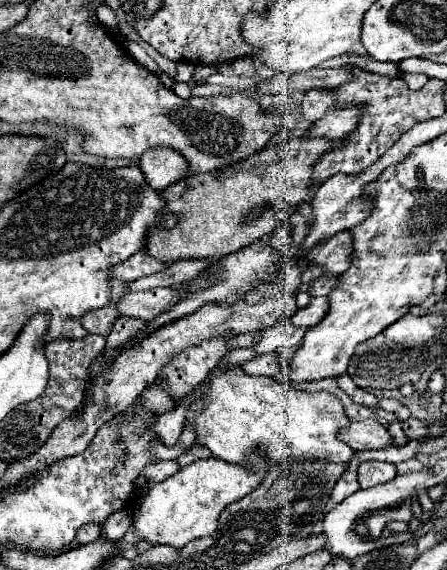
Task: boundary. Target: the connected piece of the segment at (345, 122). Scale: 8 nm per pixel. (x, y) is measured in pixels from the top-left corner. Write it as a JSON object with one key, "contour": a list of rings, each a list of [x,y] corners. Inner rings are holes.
{"contour":[[[353,107],[345,111],[331,111],[325,119],[311,125],[303,133],[303,139],[315,139],[315,137],[323,137],[327,141],[343,139],[347,131],[353,131],[353,127],[357,127],[357,115],[361,113],[353,111]]]}

